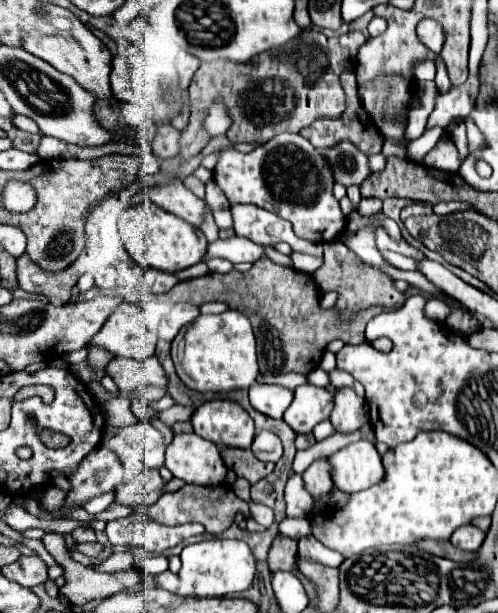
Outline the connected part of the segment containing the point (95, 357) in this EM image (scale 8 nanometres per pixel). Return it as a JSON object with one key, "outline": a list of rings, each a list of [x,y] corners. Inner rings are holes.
{"outline":[[[89,345],[87,349],[89,349],[89,355],[87,355],[89,363],[91,363],[93,367],[97,367],[97,377],[95,377],[95,381],[99,381],[99,379],[105,375],[105,365],[113,359],[113,355],[111,355],[107,349],[101,349],[101,347],[95,347],[95,345]]]}

